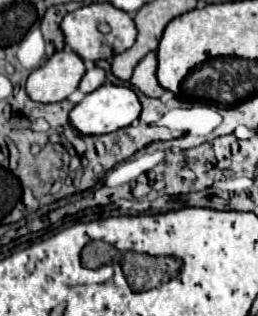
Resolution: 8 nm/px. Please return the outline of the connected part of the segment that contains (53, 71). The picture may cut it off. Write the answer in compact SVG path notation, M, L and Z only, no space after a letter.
M66 47L30 73L26 91L38 103L60 103L78 89L84 73L86 63L82 57Z

